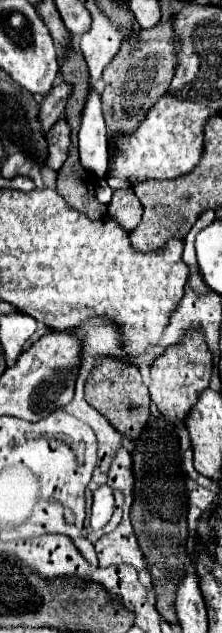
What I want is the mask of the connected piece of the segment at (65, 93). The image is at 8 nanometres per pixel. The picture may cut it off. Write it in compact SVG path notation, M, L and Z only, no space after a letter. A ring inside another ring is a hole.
M63 79L53 87L53 91L47 95L47 99L41 105L41 123L43 123L43 131L49 131L57 119L61 119L65 115L65 103L69 101L69 91L73 87L69 87L69 83L65 83Z

